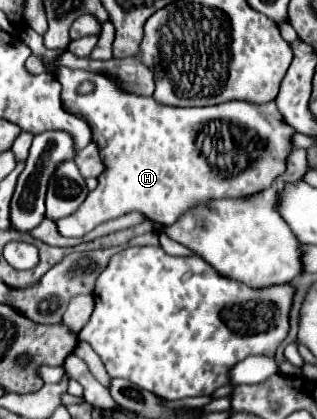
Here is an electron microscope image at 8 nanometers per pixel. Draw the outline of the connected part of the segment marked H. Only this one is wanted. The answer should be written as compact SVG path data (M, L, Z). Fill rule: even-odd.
M59 67L57 81L63 87L63 109L89 123L93 141L99 147L99 155L105 165L103 173L97 177L97 187L89 191L81 207L57 221L59 233L65 237L83 237L103 221L117 219L133 211L145 215L157 225L169 227L179 219L179 215L205 199L249 197L269 187L271 181L285 171L285 157L293 149L291 135L295 129L283 121L275 101L265 105L231 101L221 103L219 107L169 107L157 103L153 97L131 95L119 89L119 85L103 73ZM83 81L93 81L95 91L89 95L77 95L77 87Z

